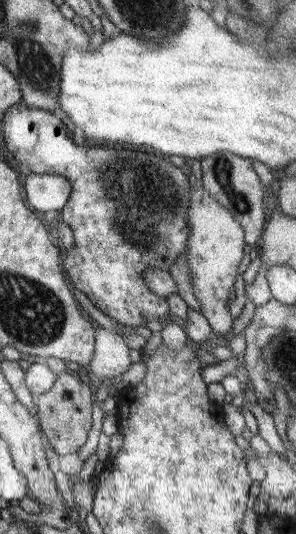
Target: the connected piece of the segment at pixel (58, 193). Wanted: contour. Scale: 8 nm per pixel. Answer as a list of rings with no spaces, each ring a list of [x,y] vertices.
[[[29,173],[23,180],[25,200],[37,214],[63,208],[71,187],[65,178],[58,174]]]

